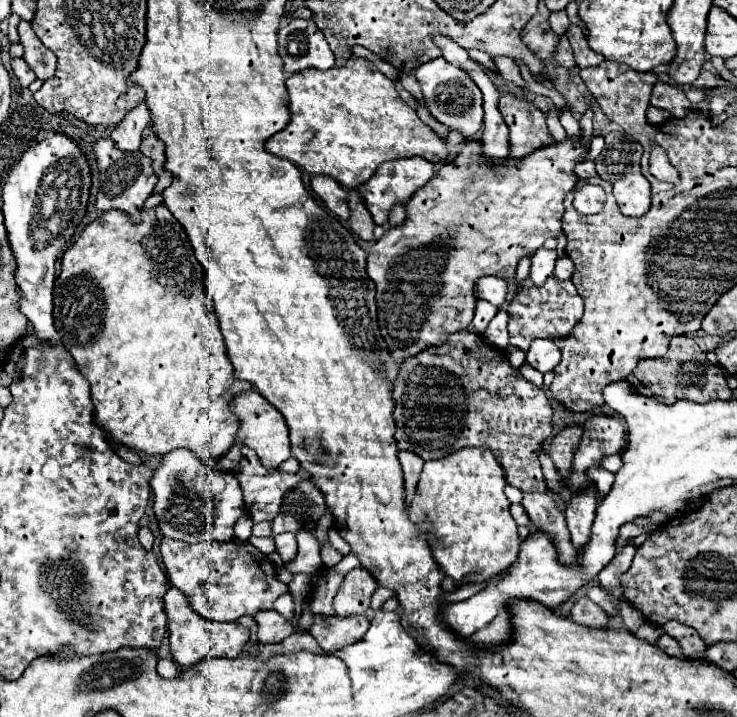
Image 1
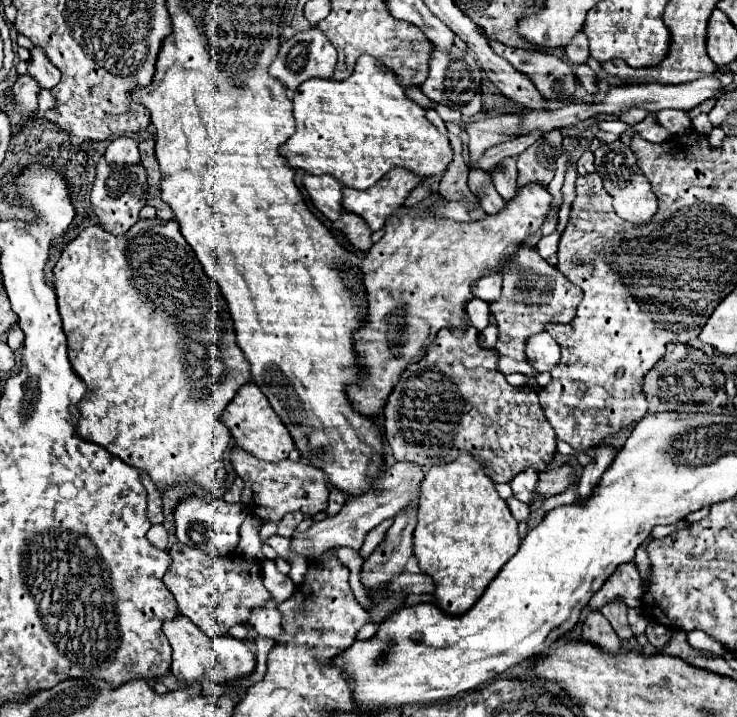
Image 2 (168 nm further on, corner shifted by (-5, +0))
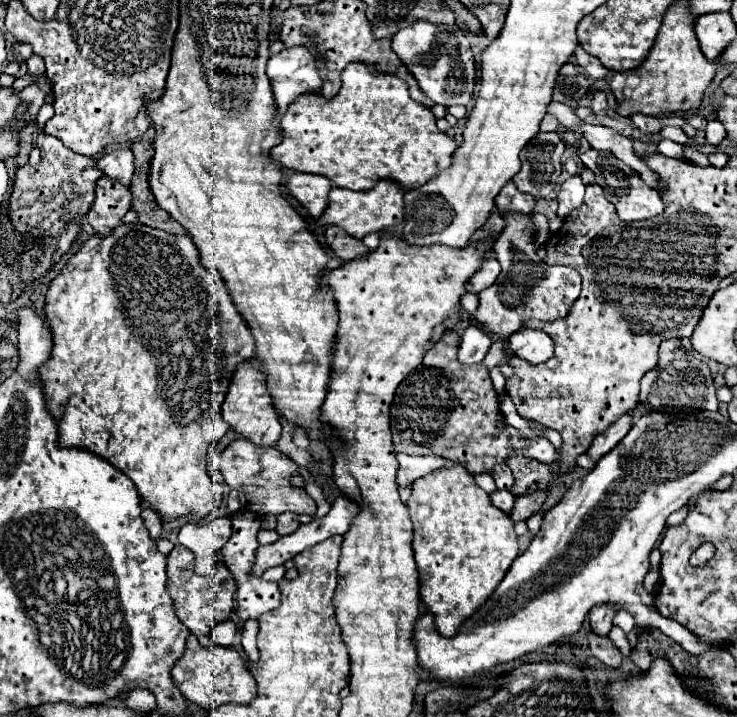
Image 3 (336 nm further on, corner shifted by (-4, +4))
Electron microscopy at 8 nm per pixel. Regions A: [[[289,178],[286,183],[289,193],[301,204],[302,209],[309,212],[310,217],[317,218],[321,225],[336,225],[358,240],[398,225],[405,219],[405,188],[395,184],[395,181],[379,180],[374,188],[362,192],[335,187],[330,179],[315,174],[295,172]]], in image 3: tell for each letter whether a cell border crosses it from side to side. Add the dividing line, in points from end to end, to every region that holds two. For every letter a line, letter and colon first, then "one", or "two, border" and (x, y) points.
A: two, border (333, 186), (329, 190), (327, 205), (318, 219)

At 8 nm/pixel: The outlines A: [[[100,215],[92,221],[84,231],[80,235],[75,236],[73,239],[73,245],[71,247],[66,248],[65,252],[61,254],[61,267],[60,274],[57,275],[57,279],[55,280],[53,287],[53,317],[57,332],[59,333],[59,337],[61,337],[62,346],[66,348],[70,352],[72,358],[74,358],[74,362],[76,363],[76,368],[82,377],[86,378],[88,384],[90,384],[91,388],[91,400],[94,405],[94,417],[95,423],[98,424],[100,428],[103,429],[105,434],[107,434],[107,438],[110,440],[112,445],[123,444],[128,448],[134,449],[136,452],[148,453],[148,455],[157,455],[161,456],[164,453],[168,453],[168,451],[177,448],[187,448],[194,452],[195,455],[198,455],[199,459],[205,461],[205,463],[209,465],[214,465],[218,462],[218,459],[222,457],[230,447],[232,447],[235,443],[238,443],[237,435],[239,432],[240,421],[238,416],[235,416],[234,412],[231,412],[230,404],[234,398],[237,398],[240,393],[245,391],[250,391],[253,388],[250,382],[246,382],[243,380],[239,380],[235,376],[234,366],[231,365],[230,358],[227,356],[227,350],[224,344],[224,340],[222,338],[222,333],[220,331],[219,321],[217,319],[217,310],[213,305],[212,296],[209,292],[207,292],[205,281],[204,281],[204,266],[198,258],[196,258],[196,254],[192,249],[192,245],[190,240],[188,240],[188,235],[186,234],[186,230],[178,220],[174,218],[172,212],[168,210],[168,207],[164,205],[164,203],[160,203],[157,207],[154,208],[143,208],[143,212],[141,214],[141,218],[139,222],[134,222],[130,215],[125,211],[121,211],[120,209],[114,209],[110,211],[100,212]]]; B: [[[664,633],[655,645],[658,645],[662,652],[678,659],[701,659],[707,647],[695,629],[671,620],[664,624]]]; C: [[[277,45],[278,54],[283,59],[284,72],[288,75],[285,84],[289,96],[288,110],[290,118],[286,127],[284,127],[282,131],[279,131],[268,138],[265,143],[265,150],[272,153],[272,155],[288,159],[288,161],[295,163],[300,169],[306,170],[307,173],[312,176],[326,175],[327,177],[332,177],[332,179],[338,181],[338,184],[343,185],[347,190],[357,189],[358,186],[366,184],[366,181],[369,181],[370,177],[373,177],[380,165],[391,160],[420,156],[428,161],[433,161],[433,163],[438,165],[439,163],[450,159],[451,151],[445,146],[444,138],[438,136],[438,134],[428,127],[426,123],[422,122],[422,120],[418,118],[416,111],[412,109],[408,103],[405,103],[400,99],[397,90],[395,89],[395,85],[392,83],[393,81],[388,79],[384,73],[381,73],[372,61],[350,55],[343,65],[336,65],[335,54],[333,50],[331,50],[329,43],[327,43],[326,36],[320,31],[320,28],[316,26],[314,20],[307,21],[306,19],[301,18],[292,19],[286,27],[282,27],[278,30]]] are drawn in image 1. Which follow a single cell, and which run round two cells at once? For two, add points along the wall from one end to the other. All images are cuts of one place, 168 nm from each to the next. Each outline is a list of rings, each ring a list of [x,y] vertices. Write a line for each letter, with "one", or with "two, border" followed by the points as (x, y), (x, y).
A: one
B: two, border (664, 633), (669, 634), (678, 643), (685, 657)
C: two, border (335, 66), (330, 66), (323, 70), (309, 67), (288, 75)

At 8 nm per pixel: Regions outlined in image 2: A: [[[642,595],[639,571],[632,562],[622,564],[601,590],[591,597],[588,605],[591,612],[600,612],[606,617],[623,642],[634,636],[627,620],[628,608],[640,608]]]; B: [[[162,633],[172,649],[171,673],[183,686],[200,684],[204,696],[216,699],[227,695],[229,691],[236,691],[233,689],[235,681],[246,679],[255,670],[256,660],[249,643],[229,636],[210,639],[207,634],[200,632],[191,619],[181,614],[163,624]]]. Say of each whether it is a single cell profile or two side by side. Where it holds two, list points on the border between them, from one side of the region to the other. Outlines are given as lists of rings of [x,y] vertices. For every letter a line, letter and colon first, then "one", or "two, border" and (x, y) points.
A: two, border (627, 608), (620, 601), (611, 601), (600, 612)
B: one

